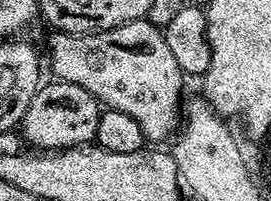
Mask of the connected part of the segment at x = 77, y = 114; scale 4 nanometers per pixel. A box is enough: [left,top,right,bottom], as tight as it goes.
[21,80,101,150]

